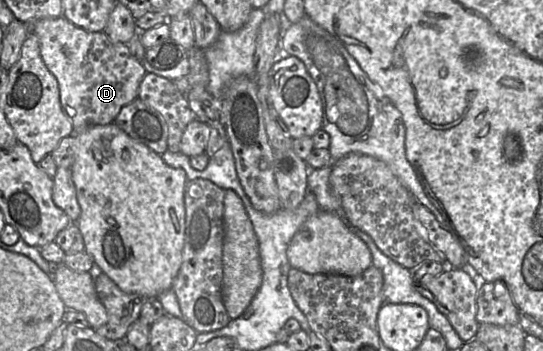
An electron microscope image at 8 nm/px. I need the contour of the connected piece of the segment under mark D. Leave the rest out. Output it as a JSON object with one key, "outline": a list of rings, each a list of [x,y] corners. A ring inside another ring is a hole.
{"outline":[[[65,17],[41,18],[29,23],[30,33],[37,36],[41,57],[59,85],[60,102],[75,131],[90,126],[107,125],[115,121],[121,109],[138,98],[140,84],[147,74],[145,67],[130,53],[127,44],[114,42],[102,32],[88,32]]]}

